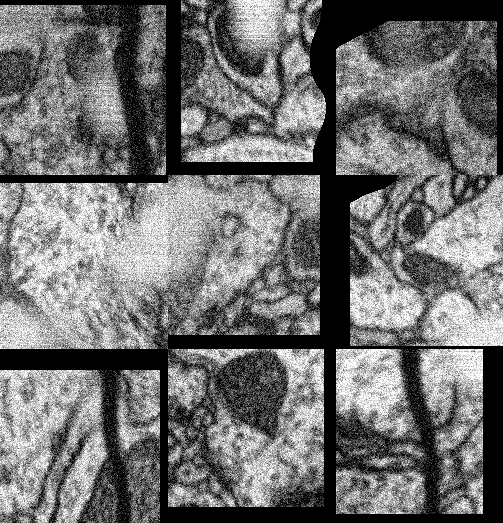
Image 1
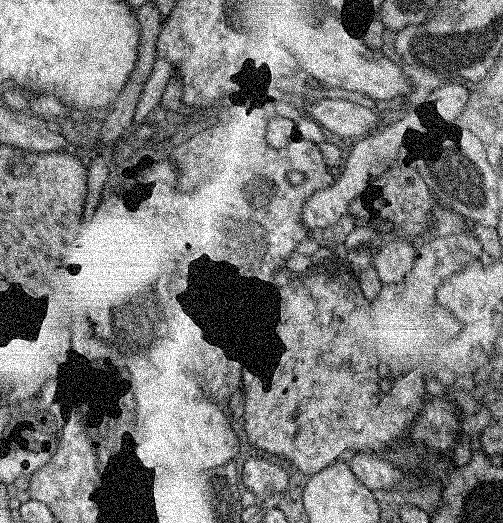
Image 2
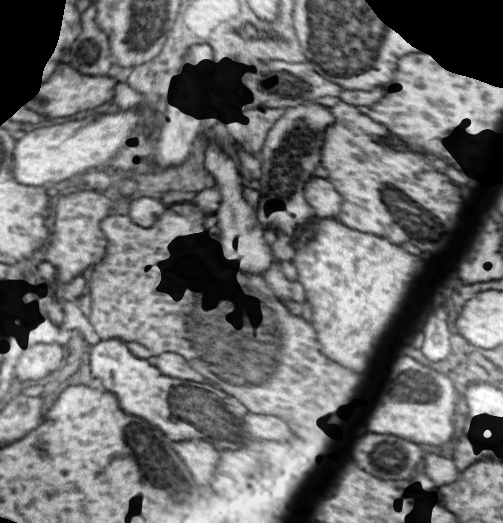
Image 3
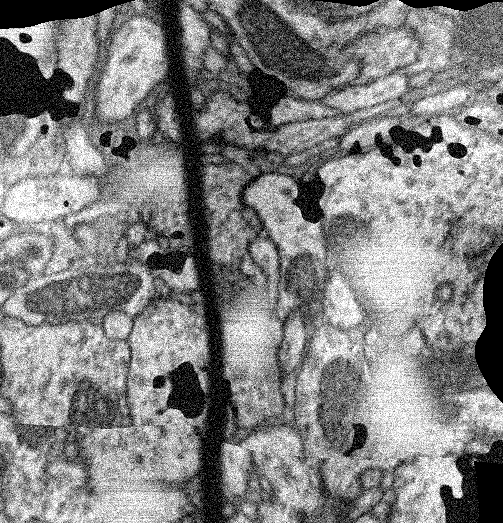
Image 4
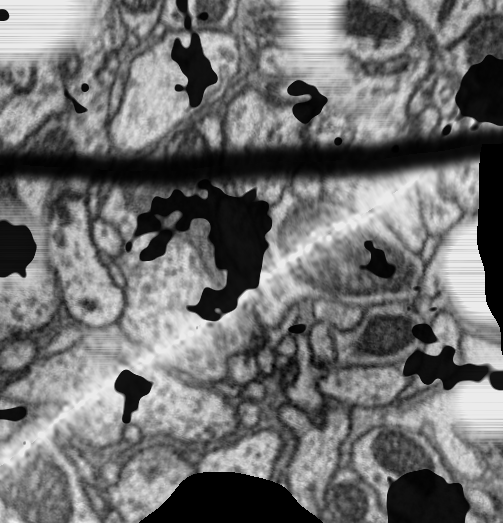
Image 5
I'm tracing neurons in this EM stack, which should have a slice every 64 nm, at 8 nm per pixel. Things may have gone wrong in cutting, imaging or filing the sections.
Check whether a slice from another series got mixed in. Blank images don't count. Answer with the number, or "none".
none

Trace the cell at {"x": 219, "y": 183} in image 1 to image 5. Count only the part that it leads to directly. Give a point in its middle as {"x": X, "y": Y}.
{"x": 244, "y": 369}

